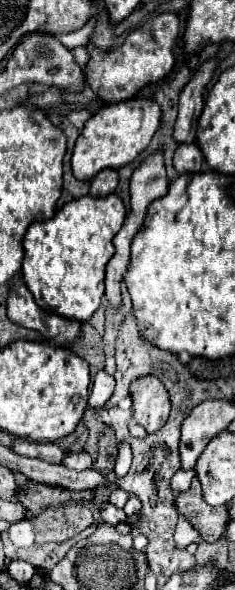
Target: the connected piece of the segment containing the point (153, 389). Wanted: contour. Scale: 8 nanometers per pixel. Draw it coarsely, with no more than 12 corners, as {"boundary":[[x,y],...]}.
{"boundary":[[158,377],[130,385],[134,421],[148,433],[170,415],[170,397]]}

